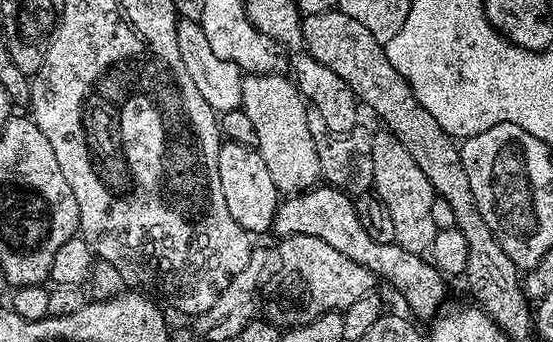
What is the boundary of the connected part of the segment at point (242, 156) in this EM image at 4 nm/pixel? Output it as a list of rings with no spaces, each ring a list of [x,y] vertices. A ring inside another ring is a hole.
[[[222,142],[219,149],[219,185],[223,185],[223,201],[227,201],[231,217],[235,217],[243,230],[256,233],[268,232],[272,228],[279,206],[279,192],[275,181],[271,181],[271,173],[263,157],[256,149],[238,143]]]

